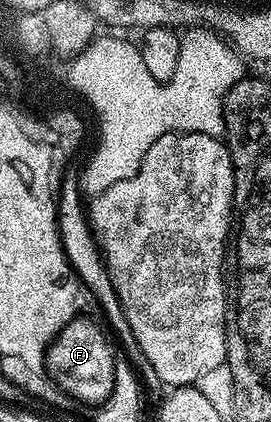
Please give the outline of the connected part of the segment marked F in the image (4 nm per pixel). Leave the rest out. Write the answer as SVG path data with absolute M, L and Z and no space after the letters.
M76 317L62 329L48 346L47 355L44 358L46 373L62 391L69 390L74 401L77 402L83 398L101 400L109 392L117 359L116 353L113 354L113 348L100 326L83 317Z

